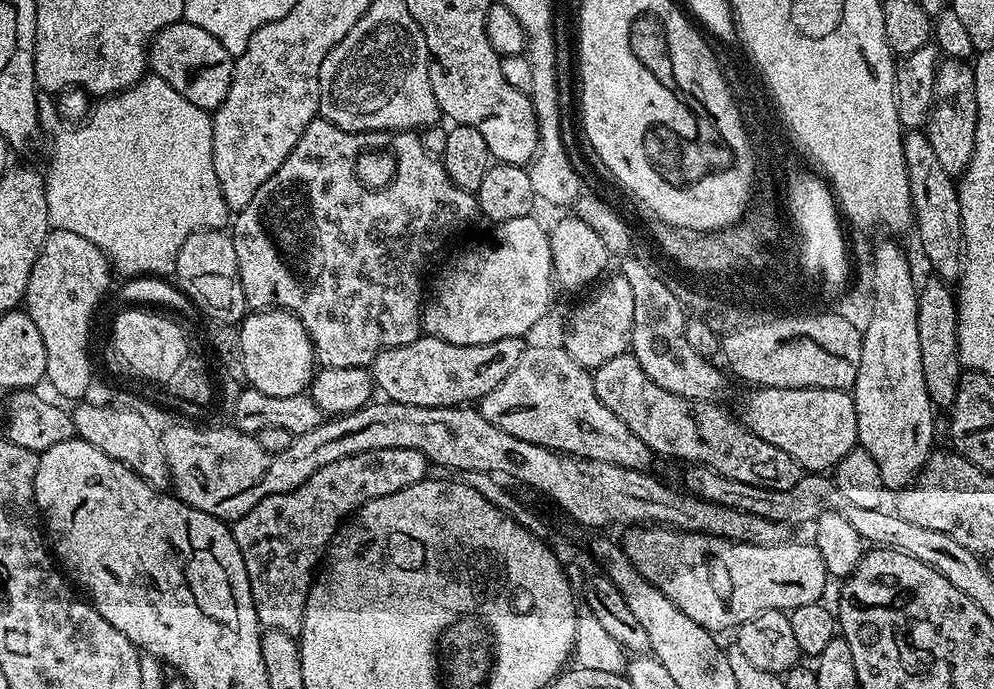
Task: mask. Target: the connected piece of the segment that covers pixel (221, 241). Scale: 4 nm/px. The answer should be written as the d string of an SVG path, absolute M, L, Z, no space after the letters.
M203 228L191 233L178 250L174 280L195 307L200 312L204 311L212 322L236 326L249 311L242 278L238 274L238 254L234 254L234 242L227 231Z

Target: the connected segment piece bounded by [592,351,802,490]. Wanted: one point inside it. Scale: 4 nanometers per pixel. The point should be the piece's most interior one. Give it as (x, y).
(699, 431)

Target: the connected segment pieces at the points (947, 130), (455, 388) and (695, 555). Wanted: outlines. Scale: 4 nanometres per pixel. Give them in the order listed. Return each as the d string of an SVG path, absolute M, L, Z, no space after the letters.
M944 58L937 63L934 78L932 110L928 114L926 131L930 146L942 165L942 170L953 178L959 177L968 167L974 150L974 134L978 122L978 102L976 101L976 69L968 60Z
M421 334L417 340L406 346L382 348L372 359L370 371L375 387L385 392L387 399L393 404L409 404L410 406L426 406L427 408L454 408L468 406L479 400L494 386L498 386L518 366L518 358L522 358L525 341L519 336L502 338L498 342L486 342L474 346L462 346L454 342L446 342L437 336Z
M632 526L622 539L626 558L686 618L694 618L698 626L707 628L713 634L721 634L729 628L735 630L740 625L762 614L766 610L791 610L798 606L810 606L825 599L824 587L830 583L826 562L818 554L815 543L792 544L785 542L774 546L754 546L753 544L734 544L726 538L697 532L681 532L667 526Z

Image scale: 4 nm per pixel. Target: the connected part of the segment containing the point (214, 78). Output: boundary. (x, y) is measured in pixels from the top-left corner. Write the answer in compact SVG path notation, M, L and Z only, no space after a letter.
M183 18L176 23L166 26L152 37L148 46L148 68L151 75L162 78L186 102L194 102L194 106L205 110L215 110L226 98L226 90L232 85L232 66L234 58L214 38L214 34L206 34L202 26L194 26Z

